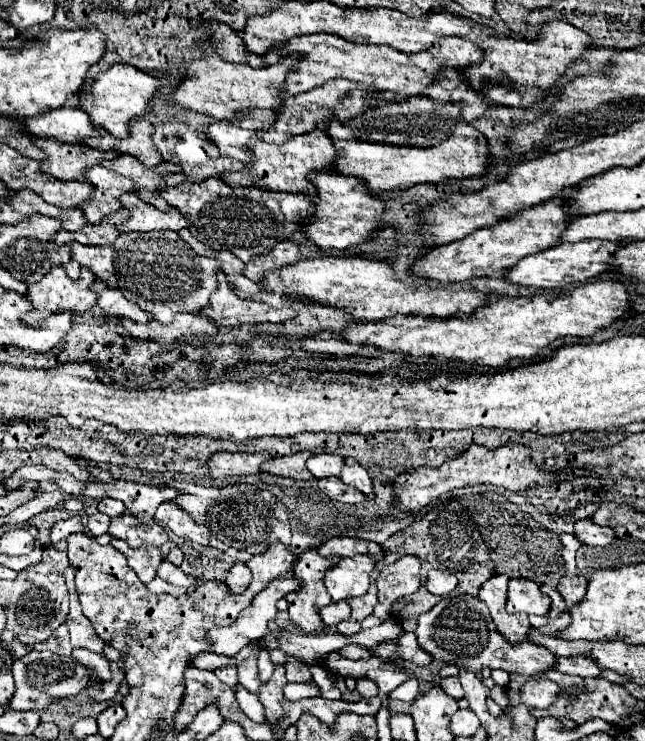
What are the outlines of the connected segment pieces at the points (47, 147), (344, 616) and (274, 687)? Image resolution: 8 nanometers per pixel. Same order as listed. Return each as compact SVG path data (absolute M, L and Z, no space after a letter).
M34 137L36 145L48 153L48 159L42 161L42 169L48 171L52 177L72 181L72 179L84 179L86 171L100 165L106 159L114 159L110 151L92 149L86 145L64 145L60 141L44 141L40 137Z
M338 601L338 603L332 603L324 609L320 609L320 617L326 625L338 625L342 621L348 621L350 619L350 605L348 601Z
M274 665L274 673L272 673L270 681L264 683L260 687L260 693L258 693L258 699L266 707L266 721L270 725L274 725L280 717L284 717L284 711L282 711L282 701L284 701L282 689L284 689L284 685L286 685L284 665Z

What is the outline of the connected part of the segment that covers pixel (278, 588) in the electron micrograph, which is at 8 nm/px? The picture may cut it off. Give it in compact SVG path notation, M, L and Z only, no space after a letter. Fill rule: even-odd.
M280 577L280 579L274 579L268 583L266 589L262 589L254 601L238 615L238 619L228 625L228 627L216 627L216 629L210 629L208 631L208 639L214 643L212 651L214 653L220 653L220 655L228 655L228 657L234 657L246 643L250 643L250 639L258 639L262 635L268 633L268 623L276 617L278 609L276 609L276 603L278 599L286 597L288 593L294 593L294 591L300 591L302 589L302 581L298 577Z

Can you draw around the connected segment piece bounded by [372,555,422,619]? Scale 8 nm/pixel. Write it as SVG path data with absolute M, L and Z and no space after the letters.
M404 555L396 563L382 569L378 585L378 605L374 607L374 617L390 619L390 607L396 599L412 595L420 587L420 565L416 555Z

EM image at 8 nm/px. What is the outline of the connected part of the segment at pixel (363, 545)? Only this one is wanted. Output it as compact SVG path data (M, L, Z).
M334 537L318 545L318 553L324 557L354 557L358 553L378 555L382 547L374 541L360 539L360 537Z

